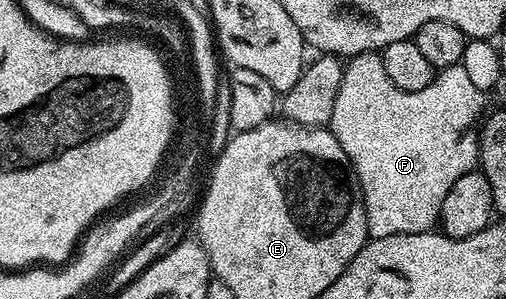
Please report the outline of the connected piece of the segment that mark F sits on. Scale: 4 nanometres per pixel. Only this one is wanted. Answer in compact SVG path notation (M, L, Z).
M363 52L351 57L344 64L342 86L338 86L338 98L334 98L334 114L330 130L334 134L334 138L338 138L338 142L342 142L342 150L346 150L346 158L350 158L352 163L356 181L362 190L362 198L366 206L366 226L371 239L390 238L394 234L422 234L423 232L431 232L437 227L440 219L440 207L450 186L454 186L454 182L458 182L458 178L462 178L462 174L473 171L477 167L480 155L478 125L486 112L484 100L486 100L485 93L480 92L478 86L474 86L474 82L470 82L470 74L466 74L463 63L437 71L430 86L426 86L426 90L418 90L417 92L398 90L398 86L394 86L394 82L390 82L390 78L386 78L386 70L380 64L380 52Z

